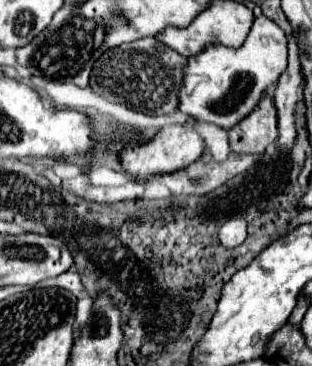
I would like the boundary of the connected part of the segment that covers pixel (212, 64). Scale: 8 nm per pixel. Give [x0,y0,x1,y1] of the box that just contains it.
[180,16,288,130]

